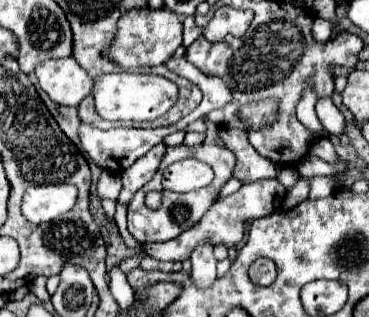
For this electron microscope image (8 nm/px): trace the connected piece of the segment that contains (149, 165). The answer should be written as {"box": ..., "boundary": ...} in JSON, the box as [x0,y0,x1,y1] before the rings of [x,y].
{"box":[117,144,165,206],"boundary":[[[159,144],[153,150],[149,150],[149,154],[139,158],[129,170],[125,170],[121,174],[121,178],[123,178],[123,190],[121,190],[119,198],[117,198],[119,204],[129,206],[133,194],[137,190],[141,190],[153,178],[153,174],[157,172],[163,156],[165,156],[165,144]]]}

